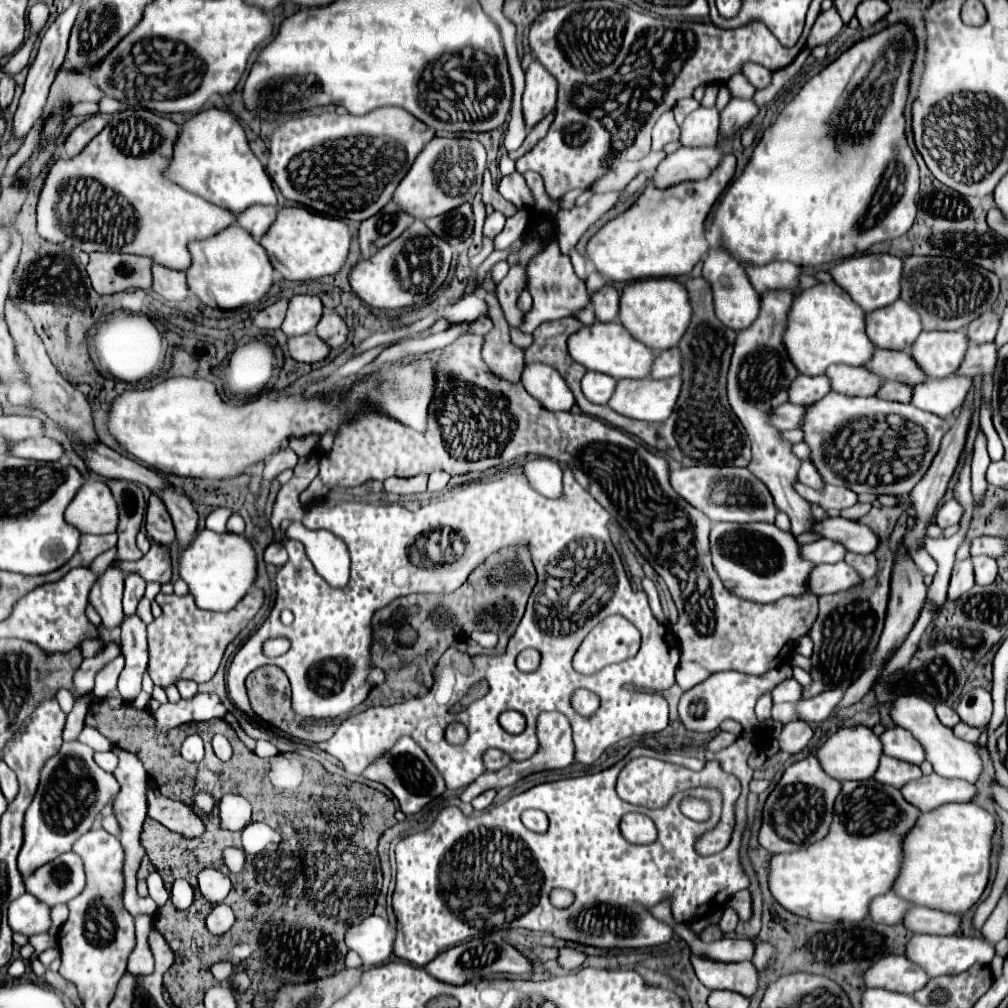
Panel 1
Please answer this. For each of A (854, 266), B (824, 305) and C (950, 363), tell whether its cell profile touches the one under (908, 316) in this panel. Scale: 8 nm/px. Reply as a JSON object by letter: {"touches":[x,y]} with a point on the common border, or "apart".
{"A":{"touches":[884,307]},"B":{"touches":[866,332]},"C":{"touches":[915,340]}}

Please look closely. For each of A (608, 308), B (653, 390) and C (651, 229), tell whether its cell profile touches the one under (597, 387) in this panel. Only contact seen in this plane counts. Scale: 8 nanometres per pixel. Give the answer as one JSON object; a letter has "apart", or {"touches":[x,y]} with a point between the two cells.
{"A":"apart","B":{"touches":[613,392]},"C":"apart"}

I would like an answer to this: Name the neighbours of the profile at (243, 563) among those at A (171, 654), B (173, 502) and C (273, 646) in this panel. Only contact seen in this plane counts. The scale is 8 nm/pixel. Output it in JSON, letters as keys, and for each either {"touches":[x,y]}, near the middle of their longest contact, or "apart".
{"A":{"touches":[215,610]},"B":{"touches":[190,541]},"C":"apart"}

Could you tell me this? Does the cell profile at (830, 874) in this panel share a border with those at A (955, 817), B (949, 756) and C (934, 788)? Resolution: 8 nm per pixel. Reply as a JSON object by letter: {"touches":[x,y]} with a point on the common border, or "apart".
{"A":{"touches":[903,851]},"B":"apart","C":{"touches":[909,802]}}

